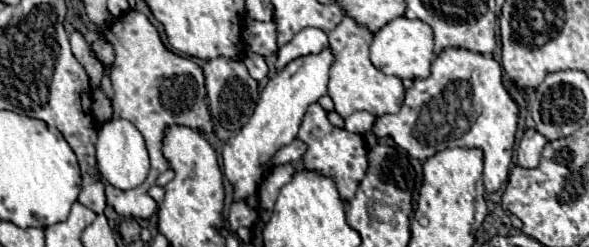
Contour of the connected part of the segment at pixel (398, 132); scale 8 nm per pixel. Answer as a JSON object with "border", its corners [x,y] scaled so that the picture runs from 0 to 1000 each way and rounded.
{"border":[[[759,194],[732,259],[728,324],[725,316],[708,324],[701,356],[688,372],[688,413],[681,421],[681,445],[674,462],[643,470],[637,486],[633,543],[640,559],[654,559],[654,551],[667,559],[674,591],[681,591],[688,615],[694,615],[694,632],[708,648],[725,648],[739,615],[749,615],[756,599],[817,599],[820,648],[823,648],[823,680],[820,680],[823,769],[830,785],[844,777],[864,713],[871,575],[874,575],[874,534],[878,534],[878,478],[881,478],[881,437],[864,389],[864,372],[857,364],[851,308],[854,308],[851,267],[834,227],[803,219],[783,194]]]}

